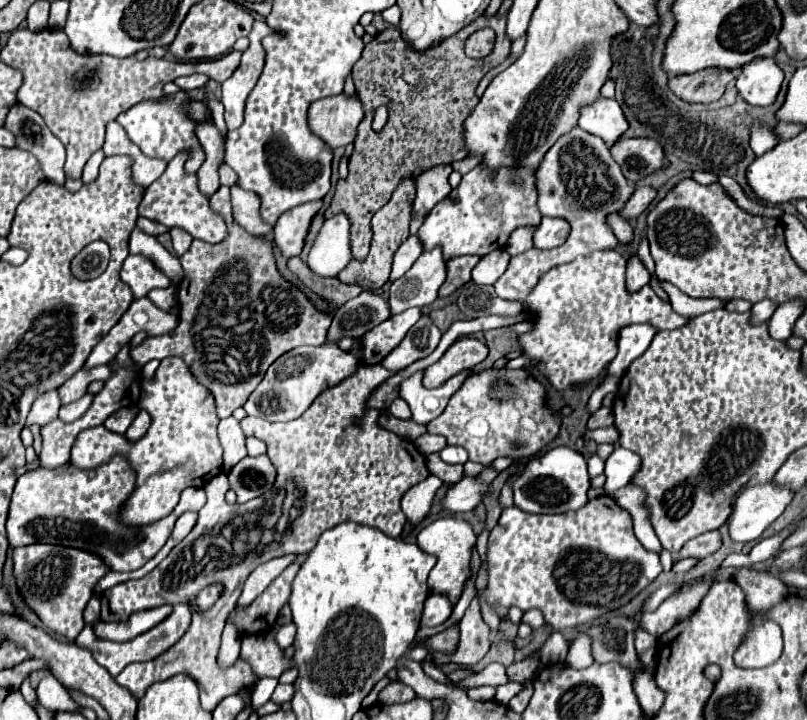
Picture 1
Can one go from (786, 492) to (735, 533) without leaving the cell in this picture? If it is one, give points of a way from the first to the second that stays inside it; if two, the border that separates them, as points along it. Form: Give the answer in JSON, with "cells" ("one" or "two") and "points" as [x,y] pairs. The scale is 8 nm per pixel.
{"cells":"one","points":[[744,532]]}

